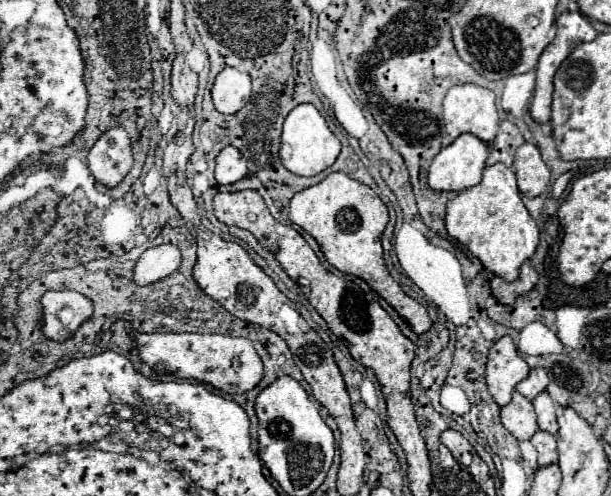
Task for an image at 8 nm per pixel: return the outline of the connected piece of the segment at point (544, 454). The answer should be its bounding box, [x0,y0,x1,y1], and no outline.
[531,430,557,466]

